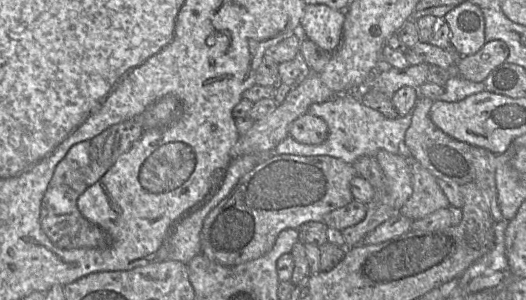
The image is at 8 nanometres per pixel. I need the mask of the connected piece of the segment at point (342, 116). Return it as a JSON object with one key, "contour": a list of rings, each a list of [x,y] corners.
{"contour":[[[359,90],[353,93],[342,94],[333,99],[316,103],[309,107],[308,113],[322,118],[328,126],[327,139],[318,145],[303,144],[287,136],[271,151],[272,156],[293,154],[301,156],[327,155],[339,158],[352,164],[361,156],[376,156],[379,150],[393,154],[402,153],[405,133],[411,124],[412,111],[396,119],[388,119],[380,112],[365,106],[358,97]]]}

